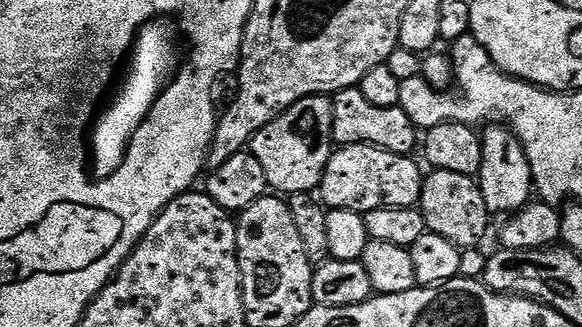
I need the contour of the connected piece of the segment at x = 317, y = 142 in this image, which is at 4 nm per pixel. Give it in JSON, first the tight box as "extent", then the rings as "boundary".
{"extent":[248,96,333,194],"boundary":[[[308,96],[275,118],[253,136],[248,151],[263,165],[270,189],[277,194],[316,193],[327,162],[333,156],[333,102],[327,96]]]}

